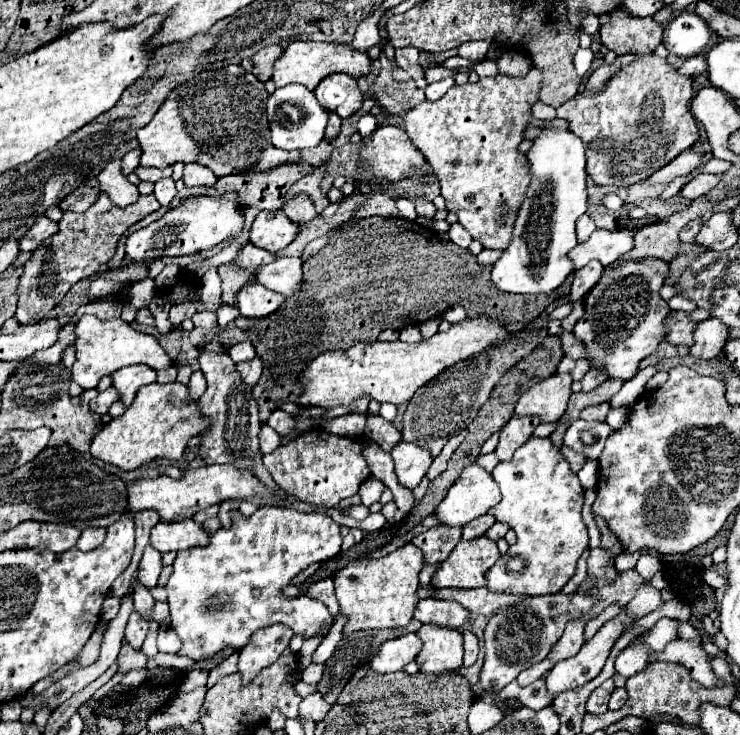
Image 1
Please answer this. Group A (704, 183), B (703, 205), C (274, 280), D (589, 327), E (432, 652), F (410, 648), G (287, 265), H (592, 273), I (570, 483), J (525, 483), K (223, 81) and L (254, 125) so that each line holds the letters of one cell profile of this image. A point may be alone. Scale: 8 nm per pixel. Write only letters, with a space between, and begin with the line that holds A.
A
B
C G
D
E
F
H
I J
K L

